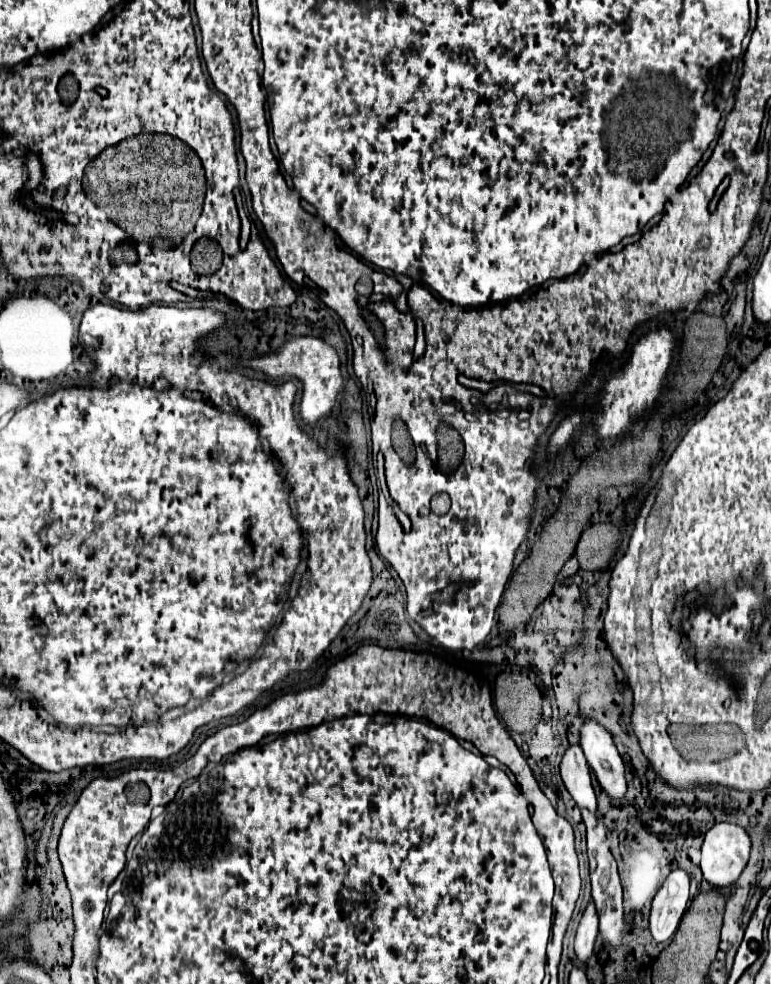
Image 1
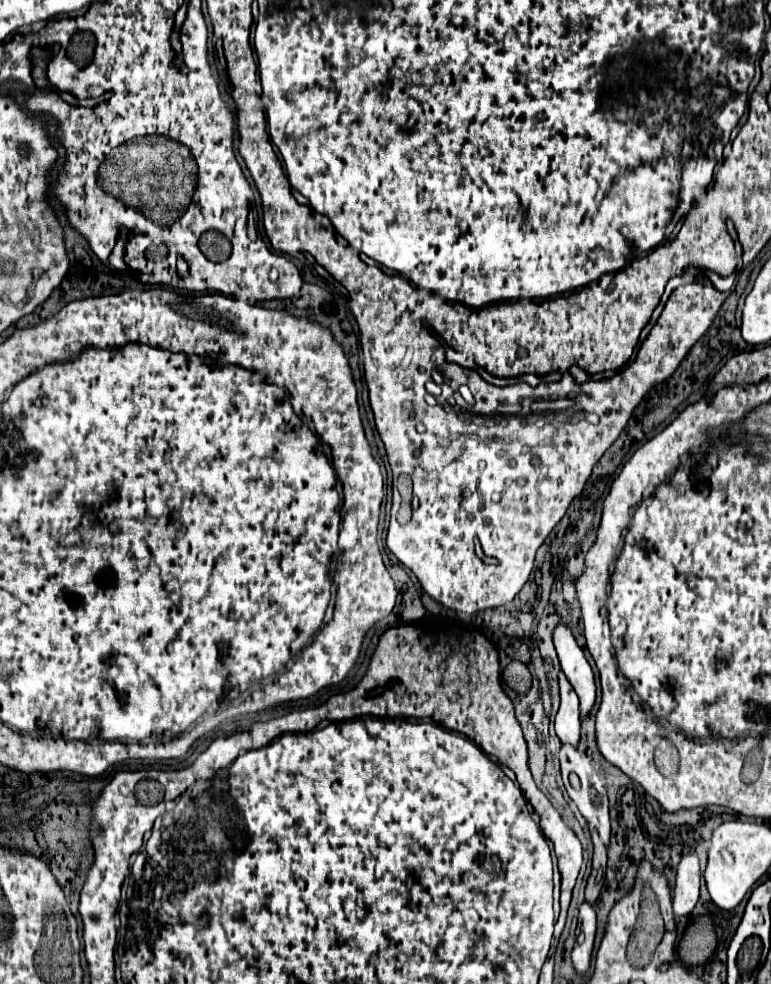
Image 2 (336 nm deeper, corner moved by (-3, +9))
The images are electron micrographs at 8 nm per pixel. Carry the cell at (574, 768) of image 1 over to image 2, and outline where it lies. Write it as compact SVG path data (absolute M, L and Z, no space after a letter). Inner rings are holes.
M559 673L559 687L561 687L561 707L555 717L555 733L561 739L561 743L577 747L579 745L579 699L563 673Z

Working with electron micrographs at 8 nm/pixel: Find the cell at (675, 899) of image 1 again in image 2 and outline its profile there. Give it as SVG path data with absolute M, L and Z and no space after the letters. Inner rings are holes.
M693 854L683 855L677 867L673 887L673 913L675 917L689 915L699 899L699 859Z

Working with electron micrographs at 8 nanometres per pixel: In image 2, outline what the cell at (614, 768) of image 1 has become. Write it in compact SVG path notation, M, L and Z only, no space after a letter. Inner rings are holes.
M559 625L553 633L553 643L561 661L561 669L581 701L581 719L585 719L595 705L595 679L591 665L569 627Z

